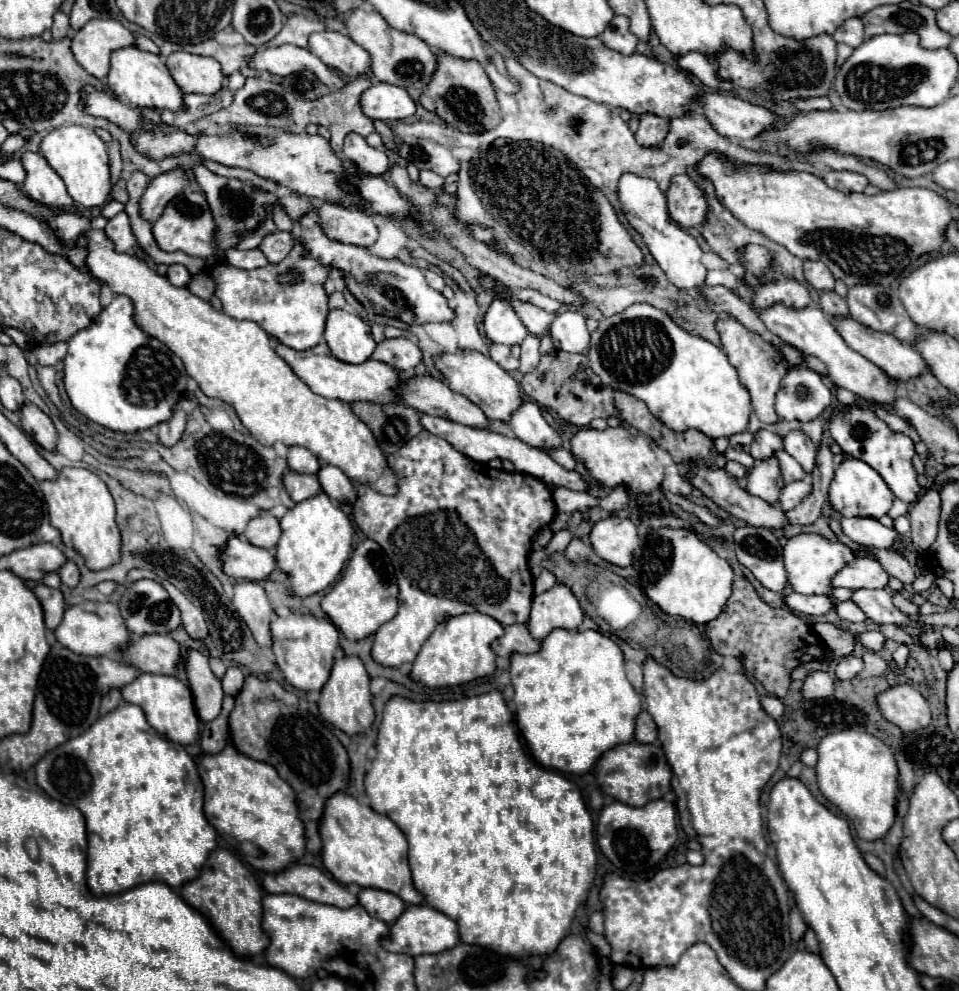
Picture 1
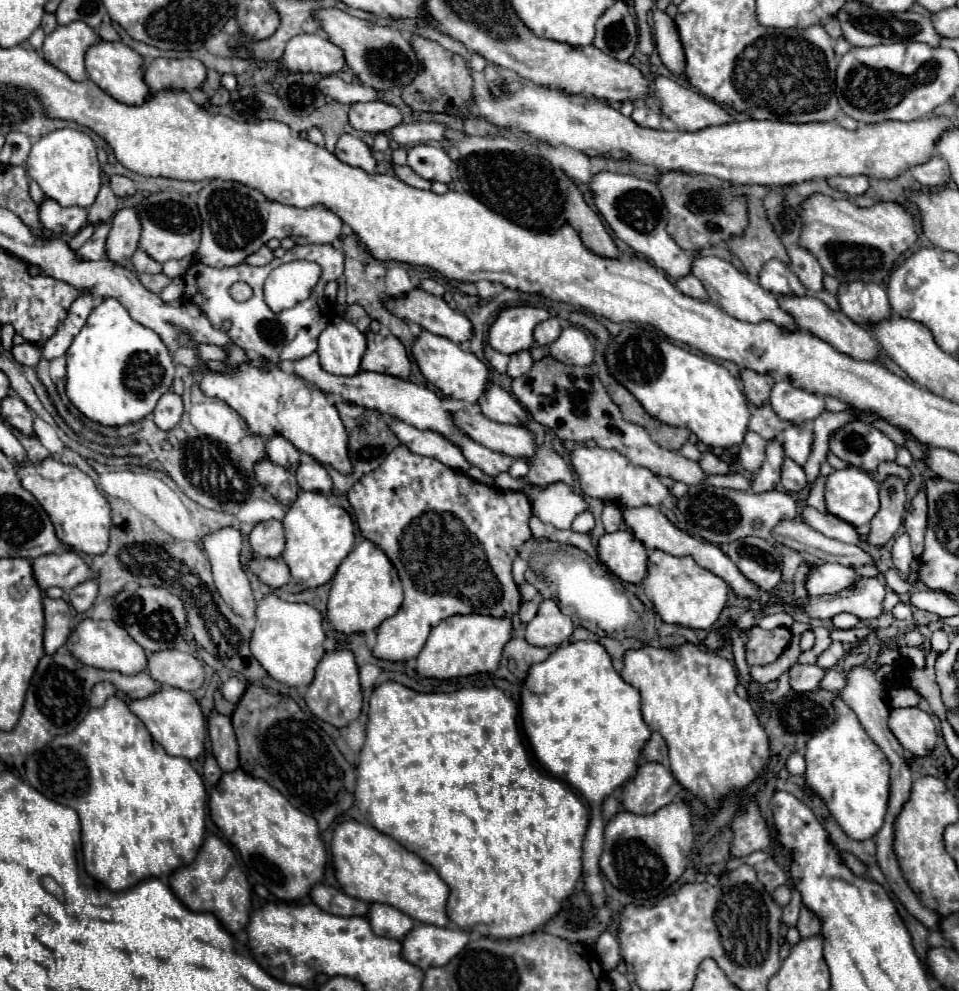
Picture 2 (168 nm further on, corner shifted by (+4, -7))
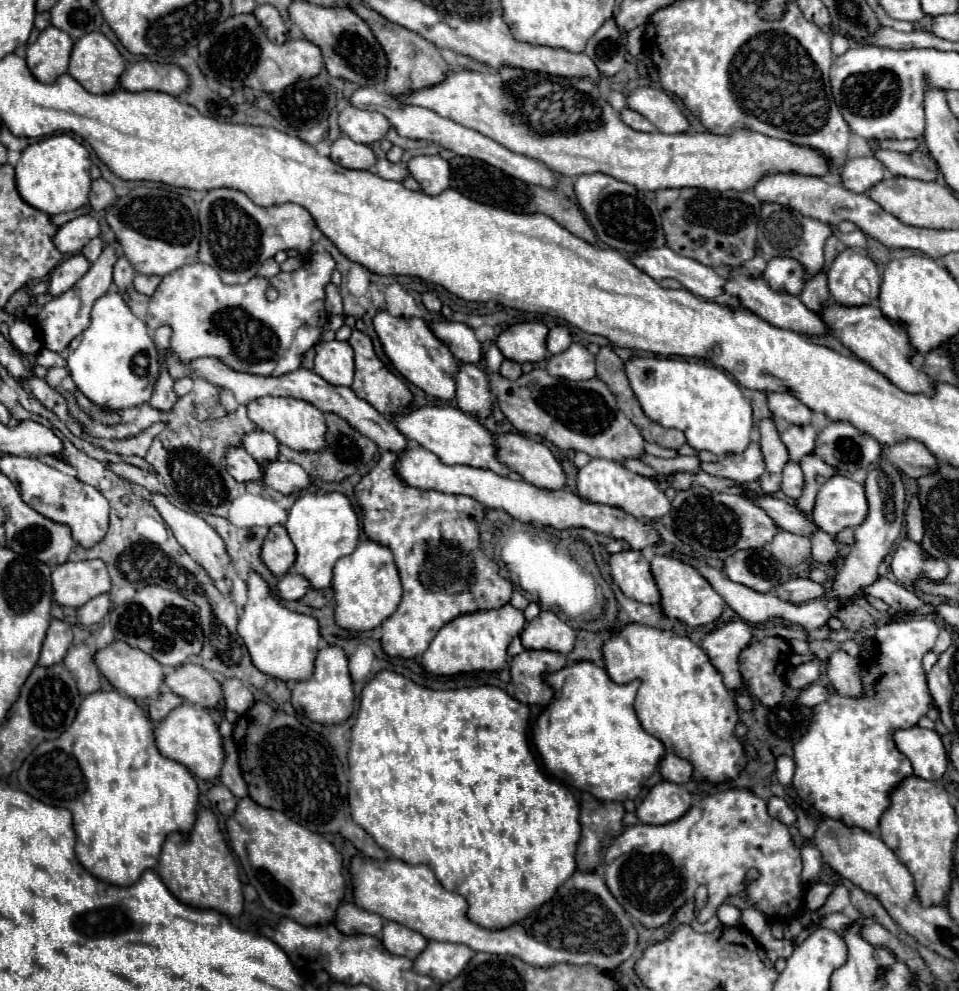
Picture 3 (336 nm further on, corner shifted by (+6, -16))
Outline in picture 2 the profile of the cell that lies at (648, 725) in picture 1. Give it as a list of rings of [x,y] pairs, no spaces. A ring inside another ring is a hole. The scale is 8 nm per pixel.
[[[652,733],[650,739],[646,741],[644,749],[642,749],[642,759],[644,761],[658,761],[664,763],[666,761],[666,743],[658,733]]]

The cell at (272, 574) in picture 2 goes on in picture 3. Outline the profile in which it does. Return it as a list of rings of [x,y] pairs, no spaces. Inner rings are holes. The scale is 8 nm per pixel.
[[[288,572],[288,576],[282,576],[278,586],[276,586],[276,592],[280,598],[284,600],[300,600],[304,598],[308,592],[310,592],[310,584],[304,576],[300,576],[298,572]]]

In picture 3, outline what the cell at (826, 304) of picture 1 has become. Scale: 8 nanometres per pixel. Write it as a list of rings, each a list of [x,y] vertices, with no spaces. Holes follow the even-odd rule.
[[[820,270],[818,274],[814,274],[806,282],[806,286],[800,294],[800,300],[808,310],[820,312],[820,304],[826,304],[828,298],[830,298],[830,292],[828,292],[828,286],[826,286],[826,272]]]

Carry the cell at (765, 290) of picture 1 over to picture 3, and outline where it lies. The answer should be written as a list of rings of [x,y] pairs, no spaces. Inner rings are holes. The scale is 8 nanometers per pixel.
[[[776,256],[768,262],[762,278],[768,280],[768,284],[772,284],[772,288],[780,288],[788,294],[800,296],[800,292],[804,288],[804,266],[794,258]]]

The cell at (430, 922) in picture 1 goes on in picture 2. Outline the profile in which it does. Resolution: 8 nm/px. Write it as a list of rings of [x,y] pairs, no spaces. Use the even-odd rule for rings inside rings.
[[[416,923],[402,939],[402,957],[420,969],[446,965],[468,943],[468,933],[458,927]]]

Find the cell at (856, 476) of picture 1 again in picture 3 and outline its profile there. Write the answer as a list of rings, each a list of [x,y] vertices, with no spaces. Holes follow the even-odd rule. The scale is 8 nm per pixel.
[[[848,476],[828,478],[818,494],[812,510],[814,524],[830,536],[836,536],[842,528],[856,528],[868,514],[868,502],[864,486]]]

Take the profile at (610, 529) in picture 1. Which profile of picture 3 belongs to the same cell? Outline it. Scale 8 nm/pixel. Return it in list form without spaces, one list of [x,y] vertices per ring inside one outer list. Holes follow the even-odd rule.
[[[624,550],[610,558],[610,574],[620,590],[642,604],[660,604],[660,592],[650,564],[640,550]]]

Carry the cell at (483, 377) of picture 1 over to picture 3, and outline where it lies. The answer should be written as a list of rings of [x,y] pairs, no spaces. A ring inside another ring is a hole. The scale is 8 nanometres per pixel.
[[[378,310],[372,318],[376,336],[382,342],[382,348],[386,352],[386,356],[390,358],[392,366],[414,386],[422,388],[426,394],[442,398],[442,400],[452,400],[454,398],[454,390],[456,386],[452,384],[452,364],[456,364],[452,352],[446,348],[446,344],[442,344],[434,332],[430,330],[430,326],[426,324],[426,320],[418,318],[418,316],[392,316],[386,310]]]

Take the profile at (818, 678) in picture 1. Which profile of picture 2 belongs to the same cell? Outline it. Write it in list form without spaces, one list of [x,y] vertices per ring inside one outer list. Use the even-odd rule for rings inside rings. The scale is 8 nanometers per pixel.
[[[792,665],[790,669],[790,687],[798,693],[808,693],[808,691],[818,691],[820,681],[824,679],[824,669],[818,665]]]

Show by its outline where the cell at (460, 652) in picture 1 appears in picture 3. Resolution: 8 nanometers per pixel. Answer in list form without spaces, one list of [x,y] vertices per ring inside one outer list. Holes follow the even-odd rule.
[[[504,604],[498,610],[474,610],[470,614],[460,614],[454,620],[450,620],[428,650],[422,656],[422,664],[432,674],[458,674],[458,672],[474,672],[474,670],[500,670],[506,664],[506,648],[516,638],[526,624],[526,618],[522,610],[514,608],[512,604]]]

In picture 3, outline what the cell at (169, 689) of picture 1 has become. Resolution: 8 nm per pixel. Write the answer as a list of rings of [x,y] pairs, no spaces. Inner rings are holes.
[[[182,704],[180,708],[176,708],[176,712],[172,712],[172,716],[168,716],[168,720],[164,720],[164,724],[156,726],[156,746],[164,756],[184,764],[188,770],[192,770],[194,776],[206,782],[212,782],[220,776],[222,764],[226,760],[226,750],[218,732],[218,724],[206,710],[192,704]]]

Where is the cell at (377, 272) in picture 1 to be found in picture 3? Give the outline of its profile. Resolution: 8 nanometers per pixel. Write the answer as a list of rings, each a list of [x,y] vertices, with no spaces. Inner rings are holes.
[[[436,320],[432,332],[450,346],[450,352],[458,362],[464,364],[478,364],[482,360],[482,346],[474,334],[474,330],[460,322],[444,322]]]

